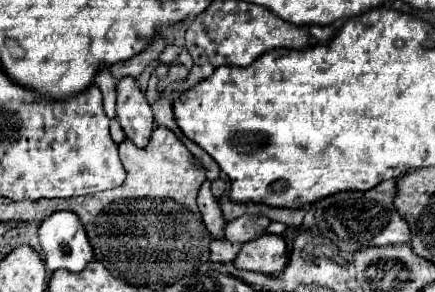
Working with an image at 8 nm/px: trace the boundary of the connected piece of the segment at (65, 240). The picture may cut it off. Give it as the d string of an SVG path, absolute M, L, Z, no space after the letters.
M55 212L45 218L39 228L39 240L49 272L61 268L81 272L93 260L93 248L87 240L83 224L73 212Z

